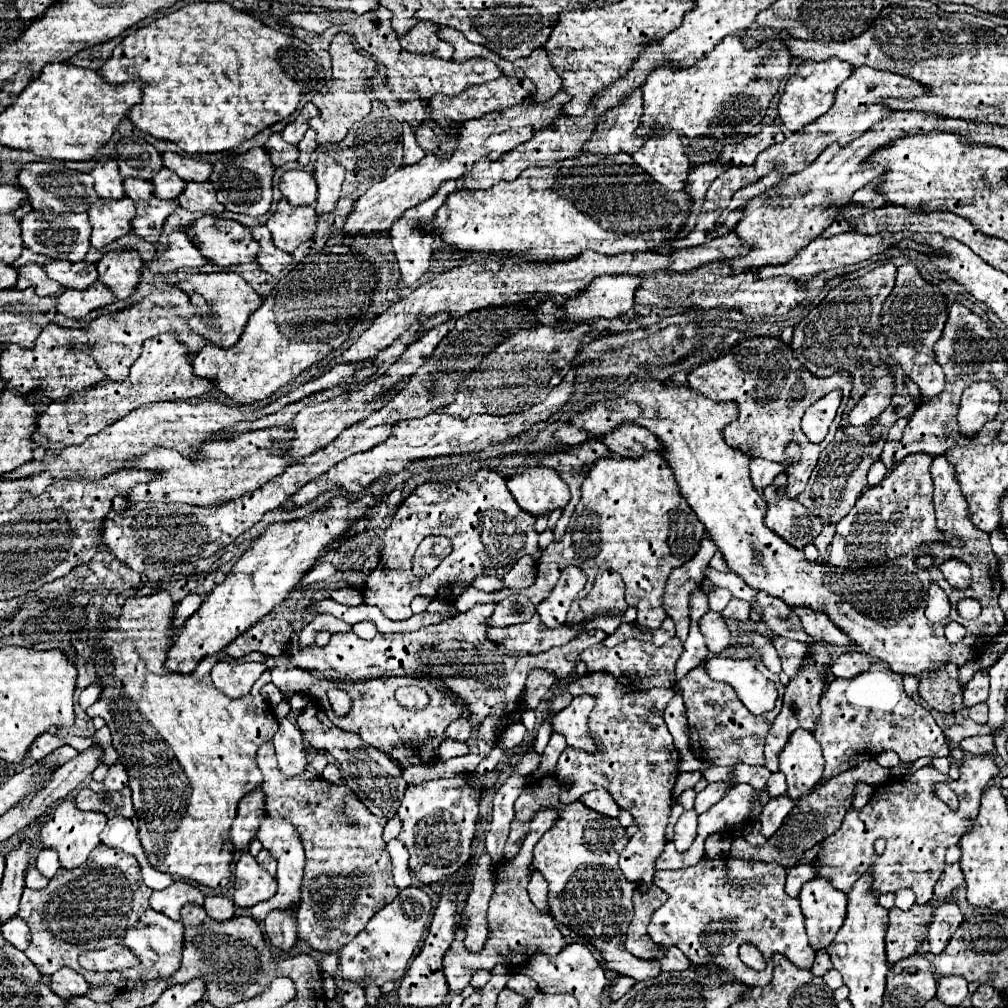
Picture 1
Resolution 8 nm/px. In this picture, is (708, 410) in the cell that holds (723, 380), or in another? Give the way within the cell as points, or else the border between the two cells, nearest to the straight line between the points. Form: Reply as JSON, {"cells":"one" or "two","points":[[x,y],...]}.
{"cells":"two","points":[[690,386],[693,390],[709,397],[716,403],[736,402],[740,410]]}

